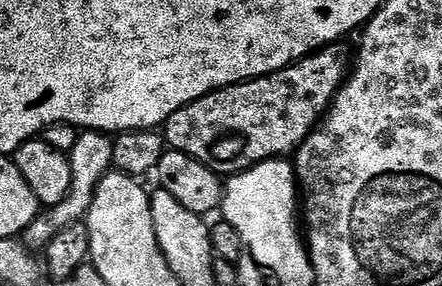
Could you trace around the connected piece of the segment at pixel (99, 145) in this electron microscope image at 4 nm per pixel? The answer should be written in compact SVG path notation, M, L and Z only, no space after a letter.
M99 130L81 133L80 139L74 144L70 155L72 163L72 191L68 193L66 200L62 200L57 206L47 207L41 217L36 218L28 225L22 238L29 247L47 247L60 227L68 226L71 222L79 222L87 215L90 204L94 200L94 192L98 188L98 184L113 169L112 157L114 156L114 148L112 144L113 139Z

